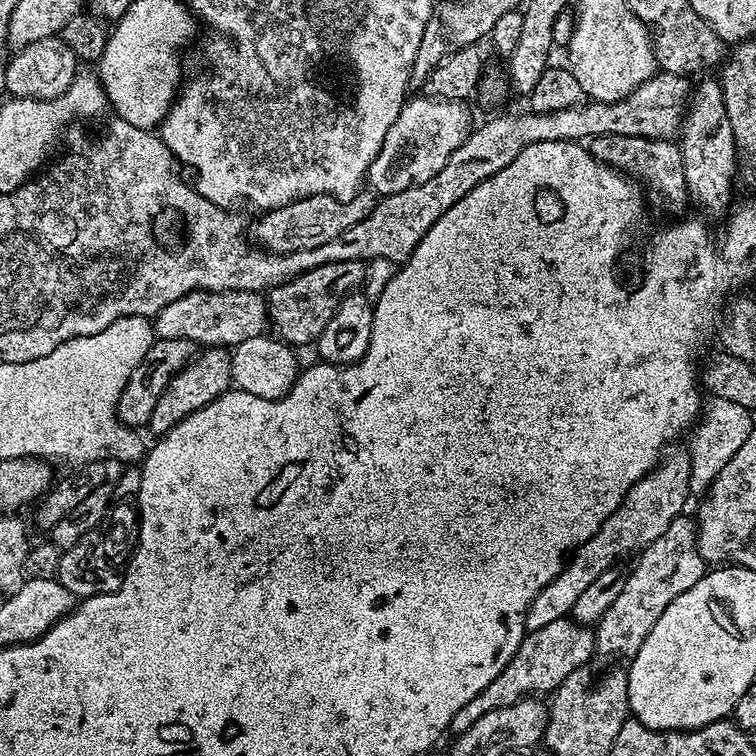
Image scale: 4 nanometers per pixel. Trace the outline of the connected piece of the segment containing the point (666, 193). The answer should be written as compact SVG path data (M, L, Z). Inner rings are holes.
M600 135L587 141L586 147L591 155L603 164L619 168L621 172L631 174L633 177L640 176L639 183L646 189L646 200L651 207L653 204L656 208L676 208L683 200L689 199L688 184L683 174L681 150L673 139ZM646 187L648 187L648 192Z

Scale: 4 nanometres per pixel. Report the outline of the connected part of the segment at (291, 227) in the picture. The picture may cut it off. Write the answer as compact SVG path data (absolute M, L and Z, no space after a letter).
M361 190L356 196L347 198L326 194L307 196L281 208L265 211L261 215L264 217L256 224L255 241L273 254L314 250L318 246L326 246L326 242L334 242L346 234L350 226L358 226L358 222L370 215L377 203L377 197L368 190Z

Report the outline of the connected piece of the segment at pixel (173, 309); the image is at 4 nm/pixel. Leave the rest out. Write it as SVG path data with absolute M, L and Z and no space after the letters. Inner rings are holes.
M250 290L194 291L178 298L178 302L170 302L154 317L154 332L159 339L182 338L198 346L235 346L265 335L269 328L267 299Z

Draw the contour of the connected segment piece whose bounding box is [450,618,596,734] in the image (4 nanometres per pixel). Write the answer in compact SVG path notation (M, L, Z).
M571 618L555 620L548 626L542 626L542 630L528 632L518 646L514 658L510 658L510 662L502 670L502 674L498 678L494 678L494 682L490 682L490 686L486 686L486 690L482 690L482 694L478 694L478 698L470 698L470 702L466 702L466 706L462 706L462 710L458 710L458 714L454 714L450 725L451 731L459 734L470 730L470 726L474 726L474 722L478 722L478 718L482 718L482 714L490 714L490 710L498 710L502 706L510 706L519 700L544 694L540 692L545 692L545 694L555 692L557 686L566 682L566 678L570 678L570 674L574 674L574 670L585 667L589 663L588 659L594 656L595 652L595 631L587 624L577 624Z

